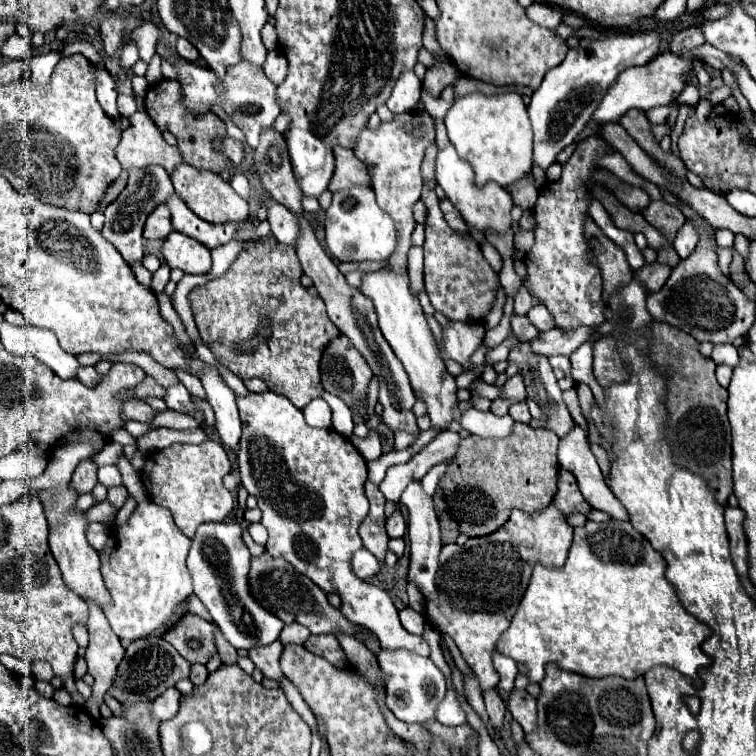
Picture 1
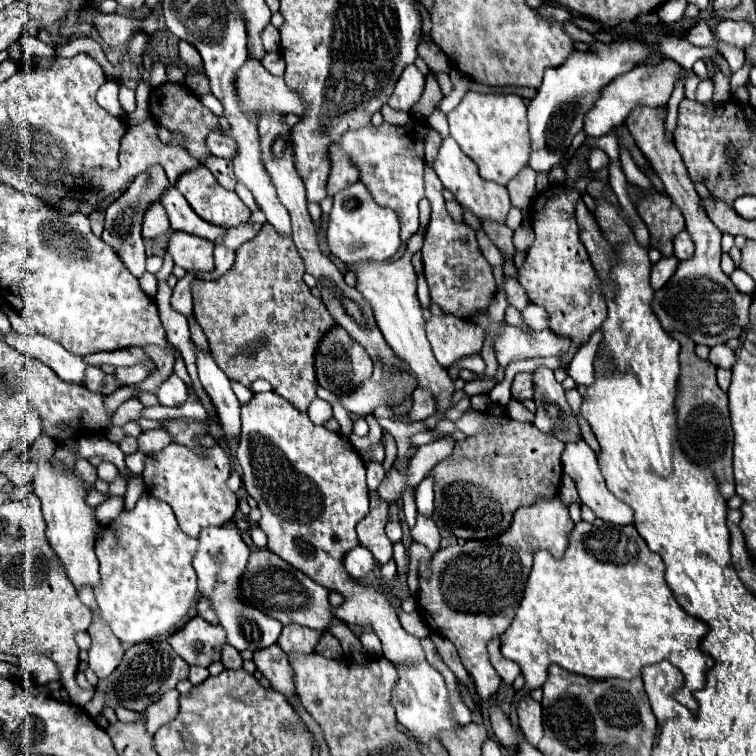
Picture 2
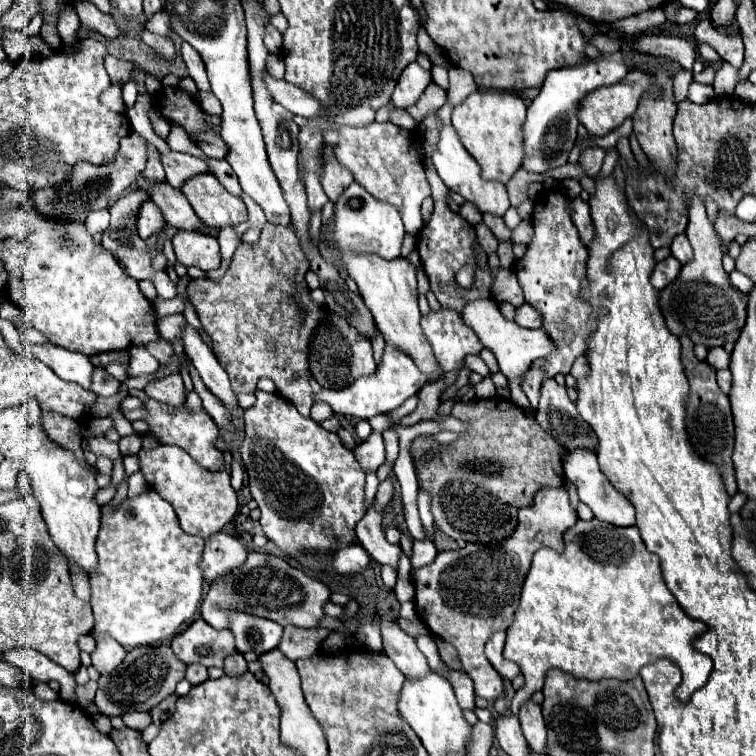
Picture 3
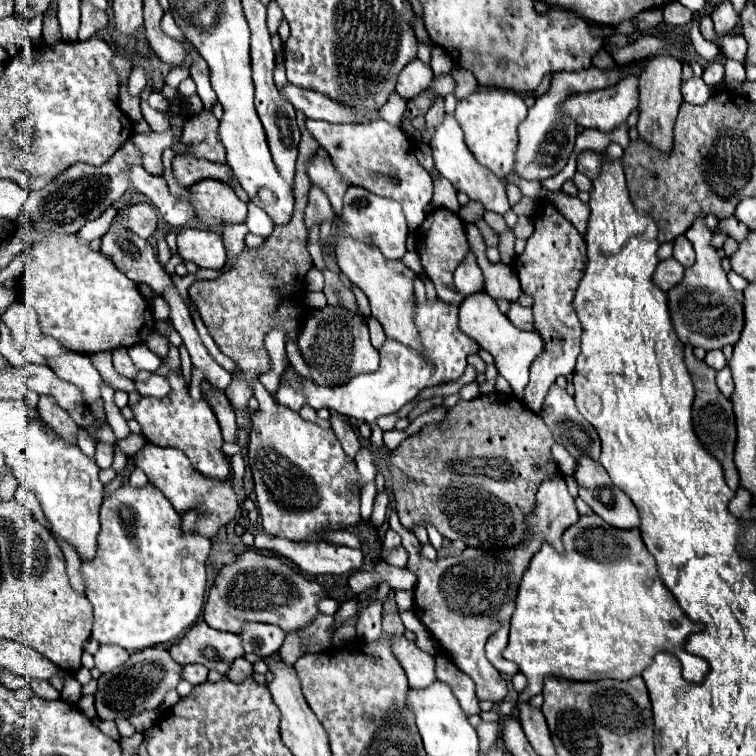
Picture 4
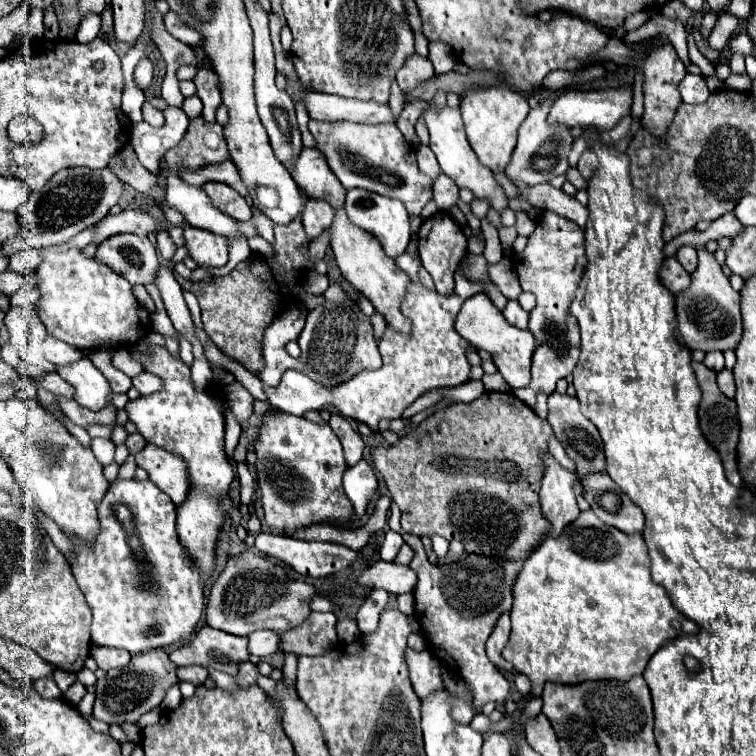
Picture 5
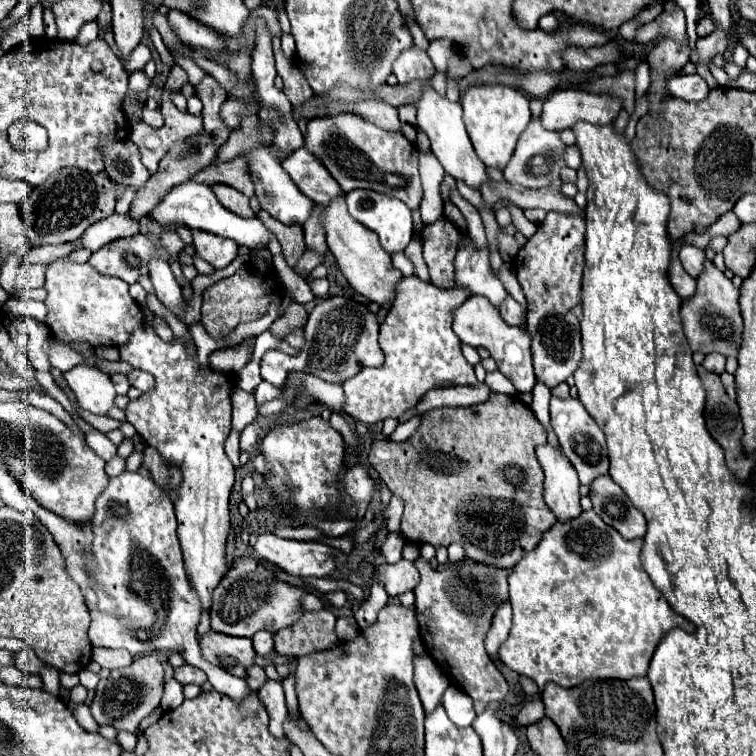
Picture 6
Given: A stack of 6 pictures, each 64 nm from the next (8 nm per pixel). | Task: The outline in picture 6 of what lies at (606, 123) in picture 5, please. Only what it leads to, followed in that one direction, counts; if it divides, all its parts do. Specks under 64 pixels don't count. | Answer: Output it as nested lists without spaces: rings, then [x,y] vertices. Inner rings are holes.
[[[564,88],[544,100],[540,122],[550,132],[560,132],[580,120],[590,124],[608,124],[618,116],[620,108],[622,102],[614,96]]]

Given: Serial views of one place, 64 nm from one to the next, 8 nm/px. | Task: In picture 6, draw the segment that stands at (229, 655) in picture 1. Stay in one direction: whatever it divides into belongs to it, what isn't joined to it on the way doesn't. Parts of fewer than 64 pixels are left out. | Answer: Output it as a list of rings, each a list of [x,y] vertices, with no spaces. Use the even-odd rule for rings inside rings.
[[[260,666],[248,668],[248,686],[252,688],[252,692],[258,692],[264,686],[266,680],[268,680],[268,676],[266,676],[266,672]]]

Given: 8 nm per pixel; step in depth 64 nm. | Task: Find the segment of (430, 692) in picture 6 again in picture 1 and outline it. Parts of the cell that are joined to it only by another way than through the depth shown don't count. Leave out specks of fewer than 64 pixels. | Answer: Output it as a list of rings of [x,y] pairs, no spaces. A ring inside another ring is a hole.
[[[274,392],[248,394],[246,398],[236,398],[240,420],[242,420],[242,438],[238,450],[238,470],[242,478],[242,486],[258,498],[262,520],[260,524],[268,530],[270,538],[266,550],[272,556],[282,556],[290,562],[300,574],[308,576],[314,584],[318,584],[324,592],[334,592],[342,598],[344,606],[340,612],[356,626],[368,628],[372,634],[376,632],[384,650],[400,650],[406,648],[420,656],[428,656],[430,648],[422,636],[414,636],[406,632],[400,624],[398,610],[392,604],[390,596],[372,584],[362,582],[350,568],[352,552],[362,548],[362,540],[358,536],[358,526],[368,514],[368,498],[364,494],[366,482],[366,462],[360,452],[352,446],[352,442],[340,436],[330,428],[312,428],[306,424],[304,414],[292,406],[286,396]]]

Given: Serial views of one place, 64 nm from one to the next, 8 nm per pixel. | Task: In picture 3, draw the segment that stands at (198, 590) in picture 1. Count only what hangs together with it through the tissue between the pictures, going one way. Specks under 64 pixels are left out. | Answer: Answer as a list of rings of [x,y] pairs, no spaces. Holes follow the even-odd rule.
[[[216,532],[206,540],[204,548],[204,580],[214,582],[216,578],[228,574],[232,568],[240,566],[248,556],[248,548],[226,532]],[[234,614],[230,630],[236,636],[238,652],[244,654],[252,650],[258,656],[276,648],[284,632],[280,624],[272,620],[260,620],[258,616],[248,616],[248,614]]]

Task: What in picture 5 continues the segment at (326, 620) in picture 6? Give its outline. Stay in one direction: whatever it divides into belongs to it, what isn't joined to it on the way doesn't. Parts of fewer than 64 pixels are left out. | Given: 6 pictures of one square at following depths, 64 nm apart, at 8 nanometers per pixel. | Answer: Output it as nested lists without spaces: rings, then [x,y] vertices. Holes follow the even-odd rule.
[[[310,612],[310,616],[296,628],[290,628],[286,632],[280,634],[280,650],[282,652],[294,652],[296,656],[316,656],[316,654],[324,654],[330,648],[334,648],[338,644],[338,636],[336,636],[336,616],[332,612]]]

